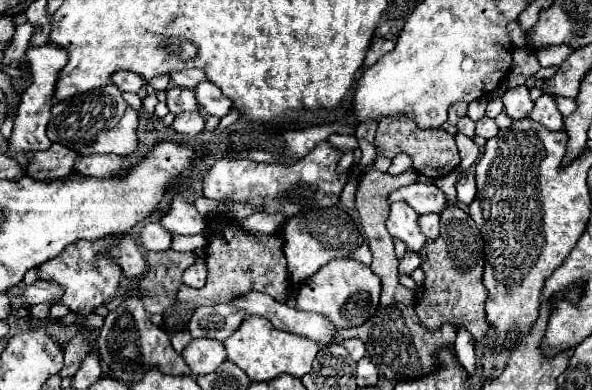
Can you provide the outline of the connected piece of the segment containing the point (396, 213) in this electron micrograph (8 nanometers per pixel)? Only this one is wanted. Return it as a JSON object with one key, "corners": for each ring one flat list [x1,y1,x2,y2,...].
{"corners":[[393,202,389,218,385,222,389,234,397,240,403,240,411,252,419,252,423,248,423,244,427,242,425,236,421,236,421,232,417,230,417,216,419,214,413,212,413,208,409,208,409,204]]}

